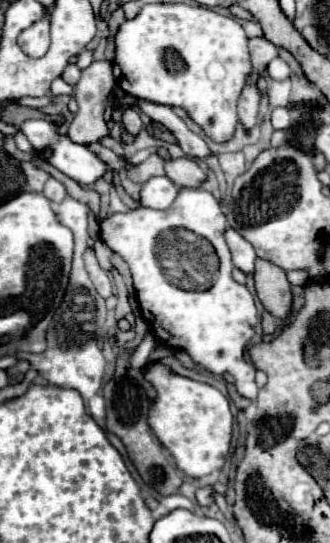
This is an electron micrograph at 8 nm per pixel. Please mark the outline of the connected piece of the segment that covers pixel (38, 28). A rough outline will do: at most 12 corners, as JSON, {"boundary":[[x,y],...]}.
{"boundary":[[50,22],[32,24],[18,36],[18,44],[32,58],[50,46]]}

